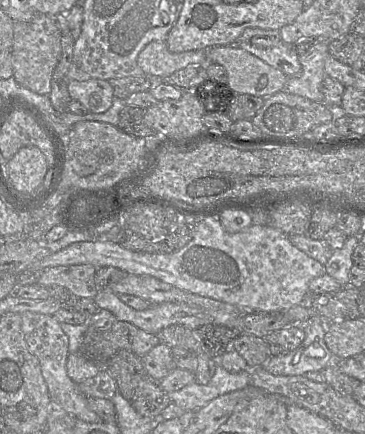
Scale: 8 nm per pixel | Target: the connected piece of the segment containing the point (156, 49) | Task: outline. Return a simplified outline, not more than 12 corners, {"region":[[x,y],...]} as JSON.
{"region":[[151,41],[138,66],[149,77],[168,77],[189,65],[207,65],[205,50],[170,52]]}

